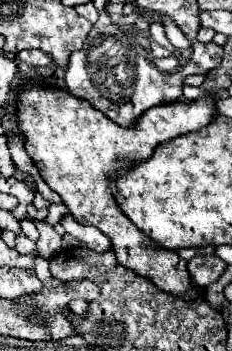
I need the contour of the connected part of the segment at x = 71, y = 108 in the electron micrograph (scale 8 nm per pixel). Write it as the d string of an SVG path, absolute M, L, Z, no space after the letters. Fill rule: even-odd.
M26 84L26 90L18 96L18 126L26 136L26 152L34 160L46 184L60 194L70 214L80 224L92 224L104 232L112 242L116 260L148 278L156 288L178 298L198 300L204 292L194 286L186 262L170 250L160 248L156 242L146 240L138 228L118 210L114 202L114 184L122 170L134 168L138 162L148 160L160 142L172 140L186 132L200 130L216 114L214 98L200 98L196 102L174 102L156 106L144 112L136 124L120 126L110 122L102 112L94 110L88 102L74 98L60 90L48 90L44 86Z

